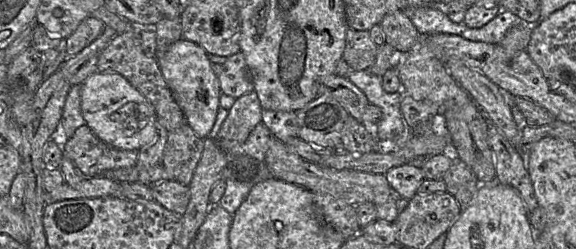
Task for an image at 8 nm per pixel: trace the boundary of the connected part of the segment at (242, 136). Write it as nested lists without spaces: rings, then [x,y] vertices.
[[[254,91],[235,99],[215,139],[228,156],[237,156],[232,155],[232,150],[242,145],[251,131],[262,122],[262,109]]]

